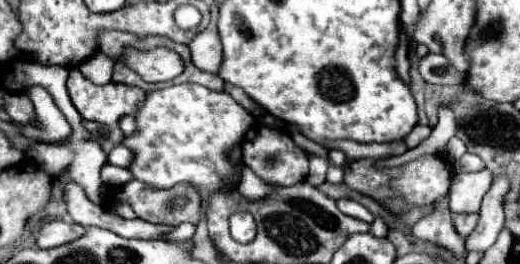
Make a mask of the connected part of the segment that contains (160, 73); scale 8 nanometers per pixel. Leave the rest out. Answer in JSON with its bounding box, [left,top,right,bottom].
[124,47,184,81]

